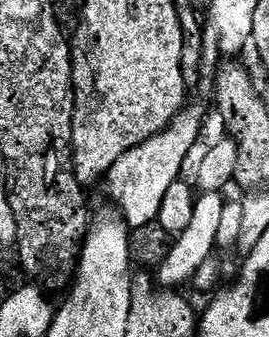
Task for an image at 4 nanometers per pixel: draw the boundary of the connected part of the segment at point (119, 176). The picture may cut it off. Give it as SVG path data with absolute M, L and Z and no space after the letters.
M190 104L172 119L166 129L149 138L144 144L124 152L124 156L116 160L108 175L110 194L114 197L115 204L122 209L121 217L127 227L143 226L157 219L160 204L164 204L164 195L174 182L183 177L182 165L201 134L202 110Z

